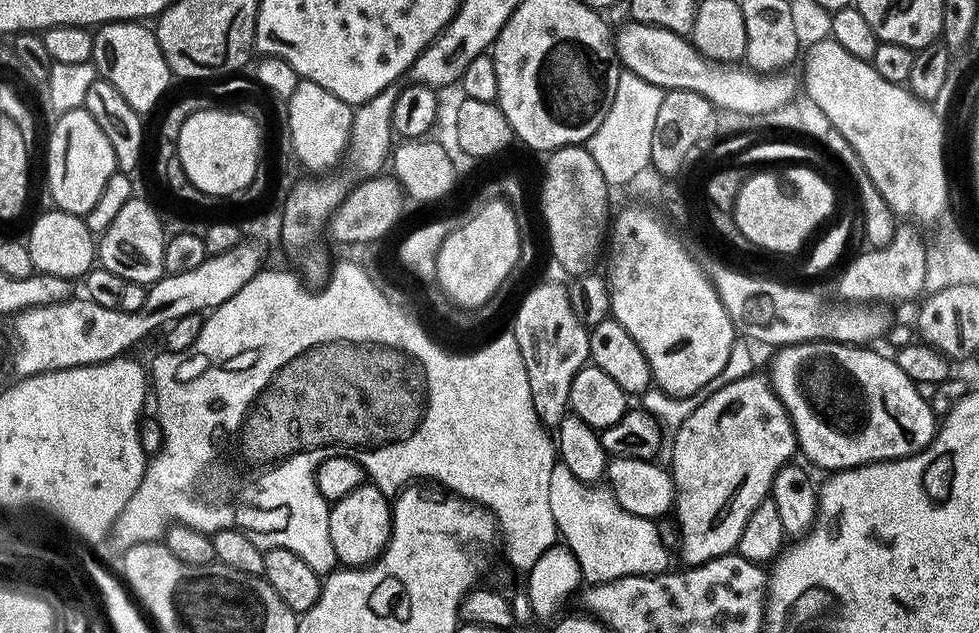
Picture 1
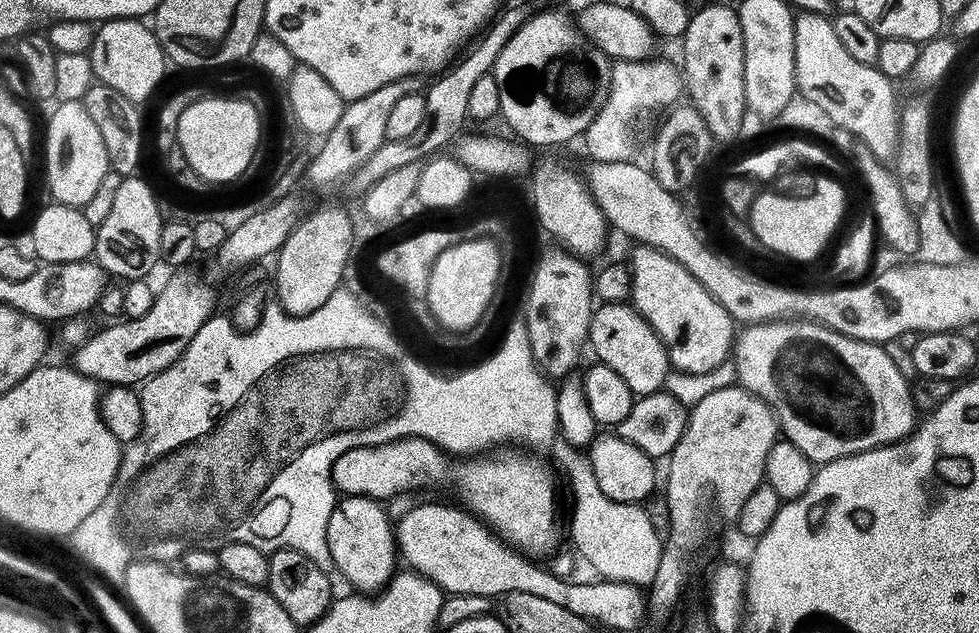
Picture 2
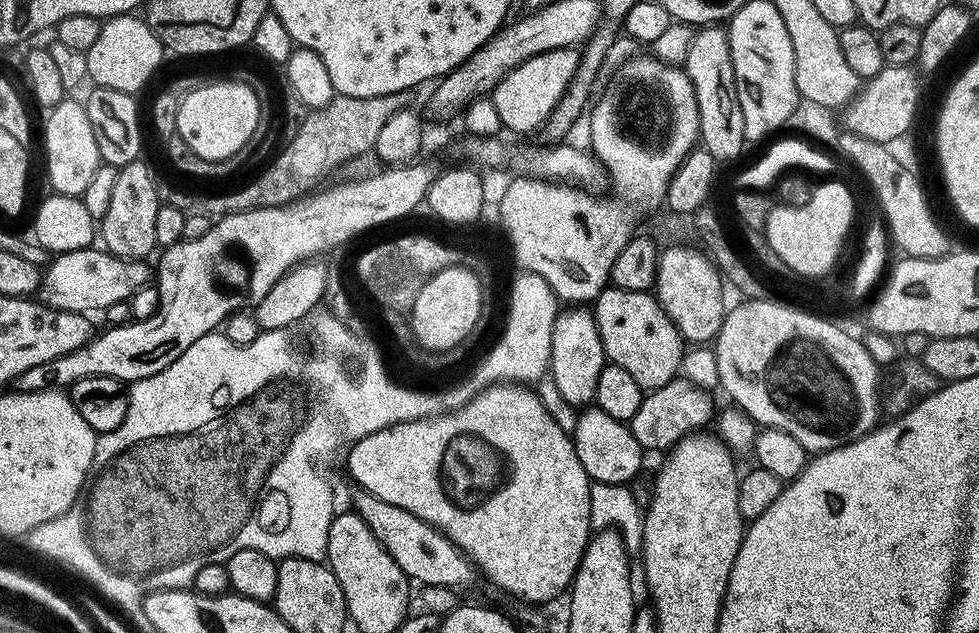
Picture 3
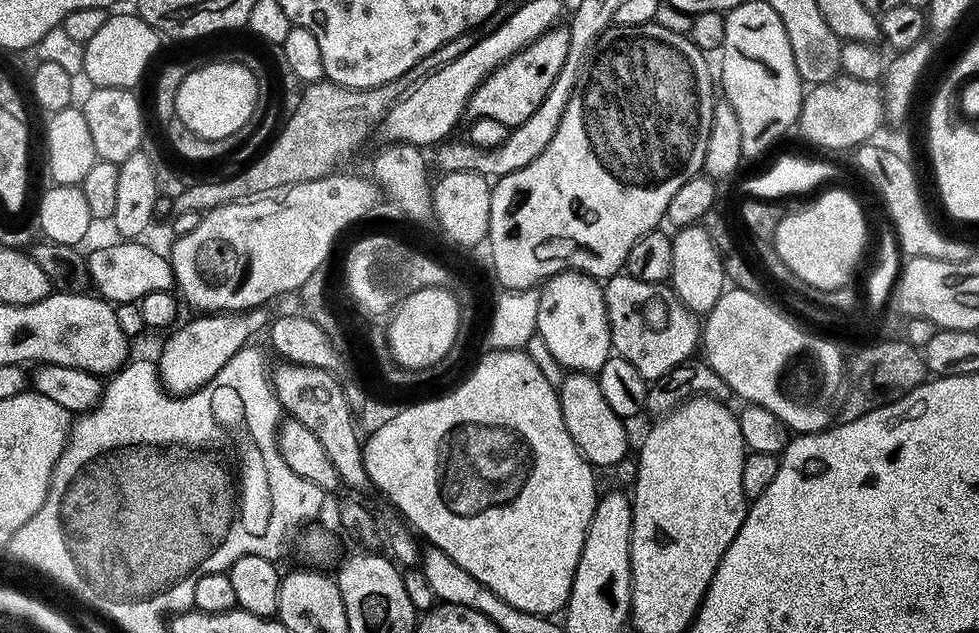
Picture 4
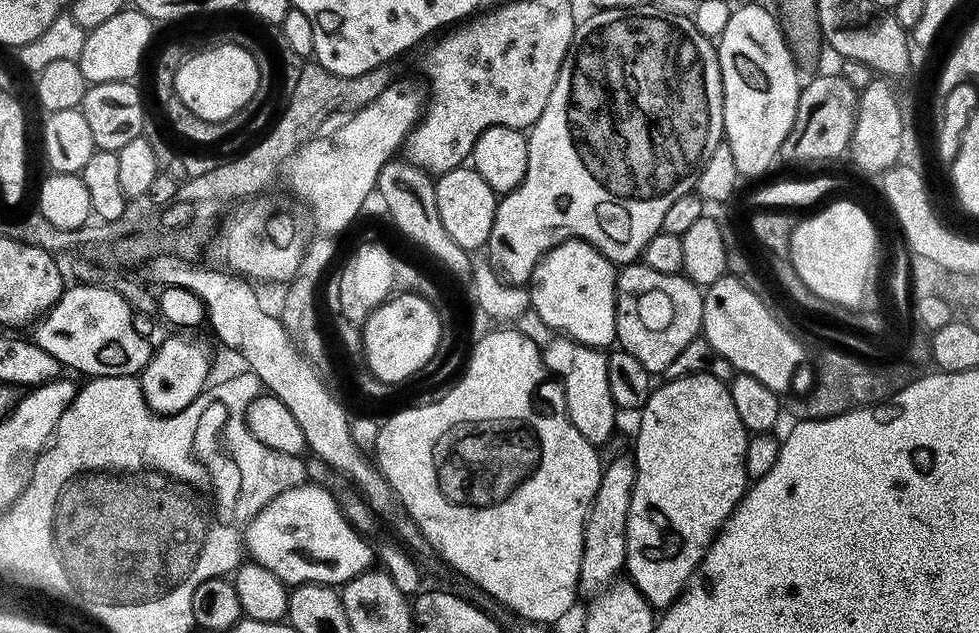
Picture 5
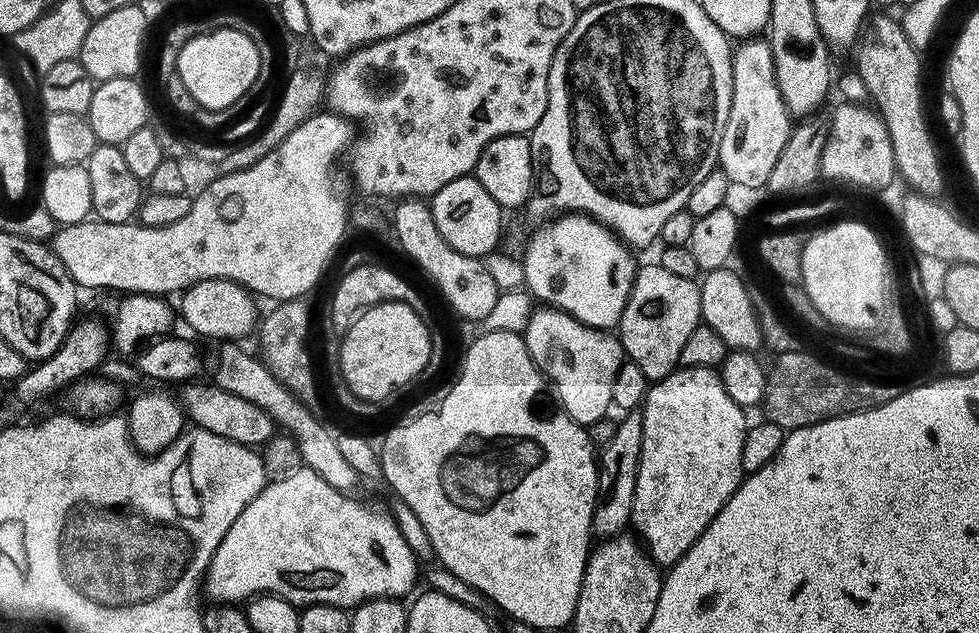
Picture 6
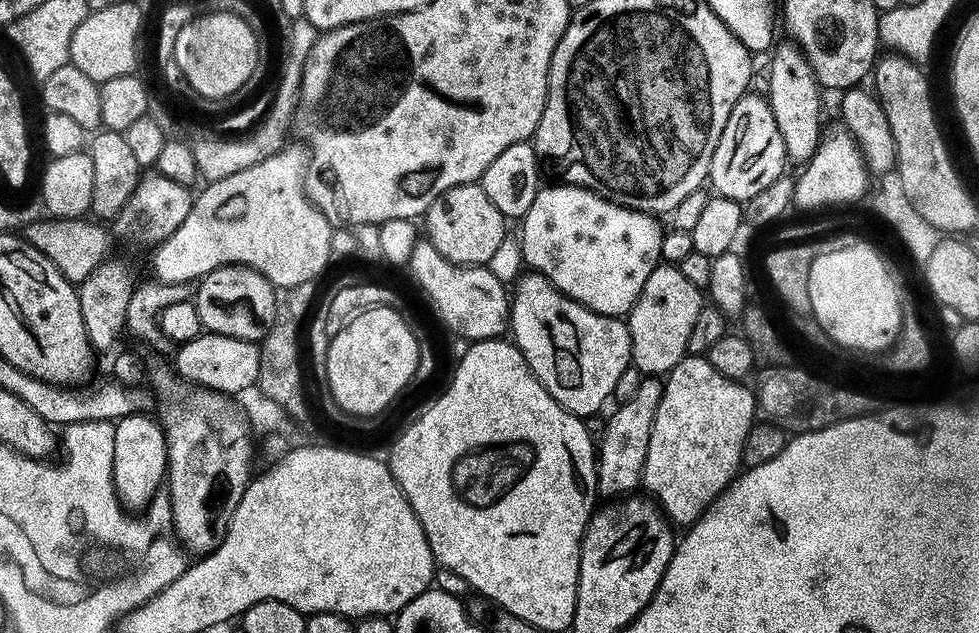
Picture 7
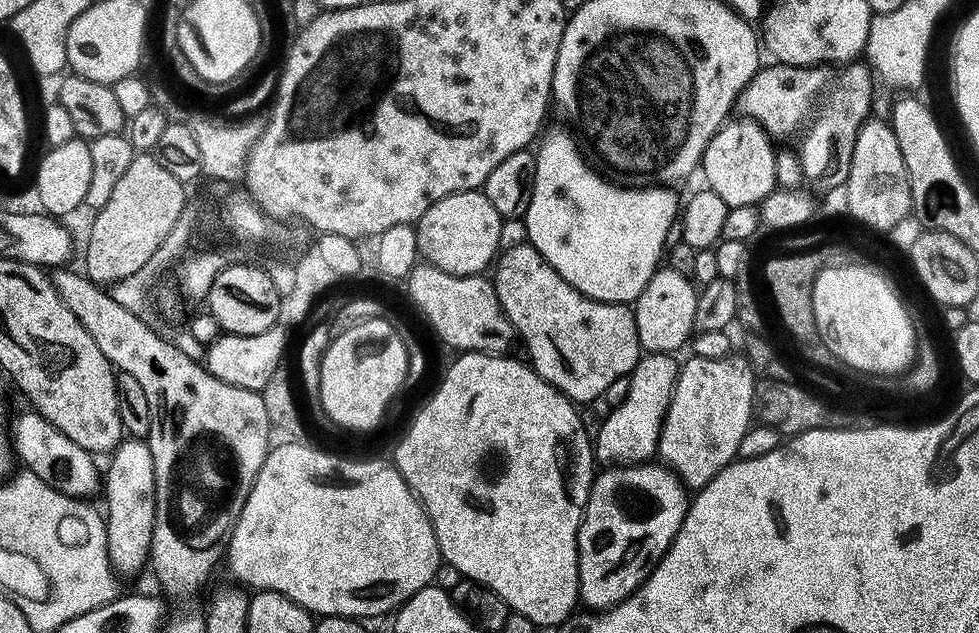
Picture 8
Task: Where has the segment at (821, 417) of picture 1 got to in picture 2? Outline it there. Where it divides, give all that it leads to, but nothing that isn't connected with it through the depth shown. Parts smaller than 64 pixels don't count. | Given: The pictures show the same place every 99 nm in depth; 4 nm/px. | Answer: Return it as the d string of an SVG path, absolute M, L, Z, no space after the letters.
M772 320L769 324L749 324L743 331L741 336L739 333L735 337L734 347L730 353L730 360L734 365L734 376L739 387L752 392L758 399L768 404L776 416L776 422L783 439L789 440L794 446L798 446L798 450L802 450L802 454L806 454L806 458L811 460L813 465L828 464L832 460L846 458L850 454L874 450L878 446L886 446L887 444L896 444L912 435L918 423L918 409L912 402L910 383L908 384L907 378L900 373L899 366L892 361L892 356L887 352L889 350L887 347L843 336L826 326L814 324L811 320Z

